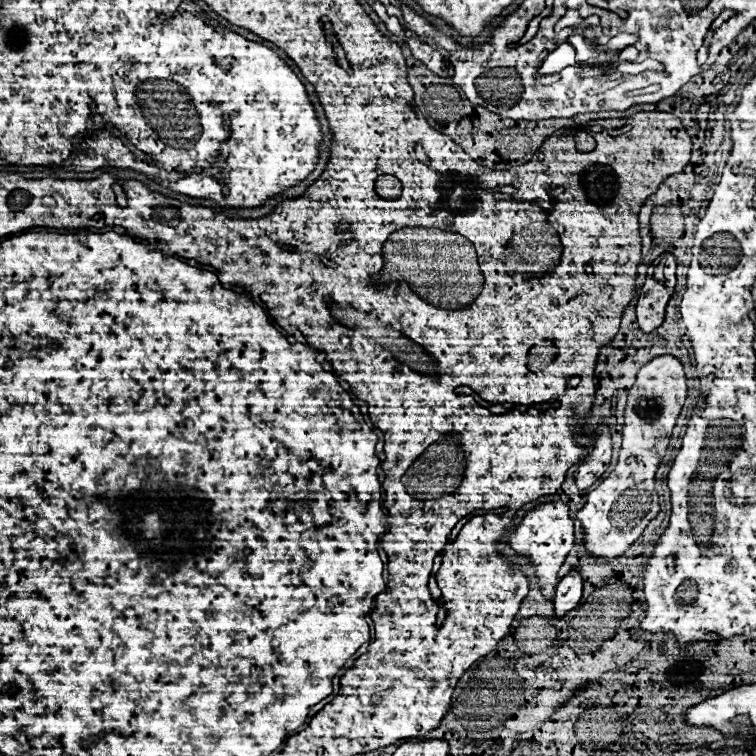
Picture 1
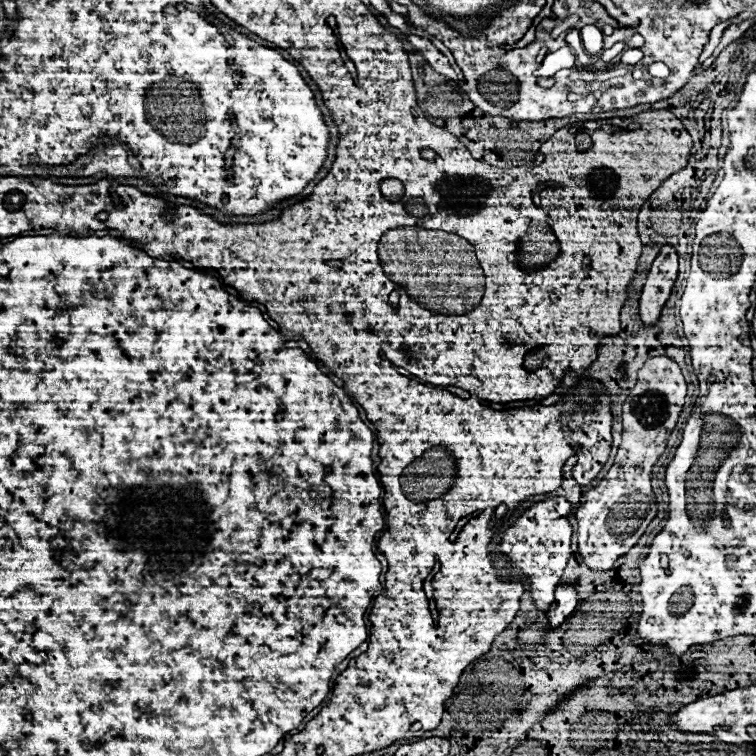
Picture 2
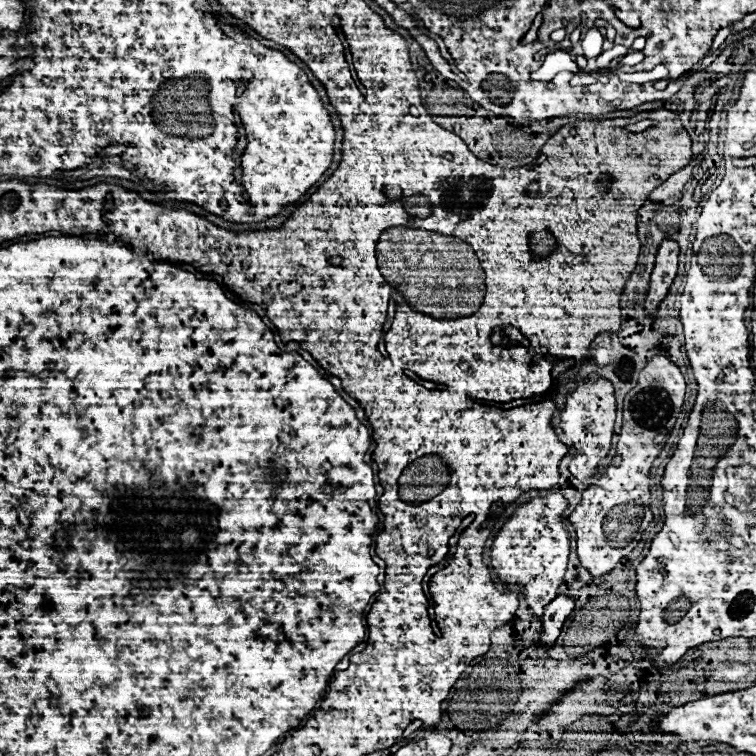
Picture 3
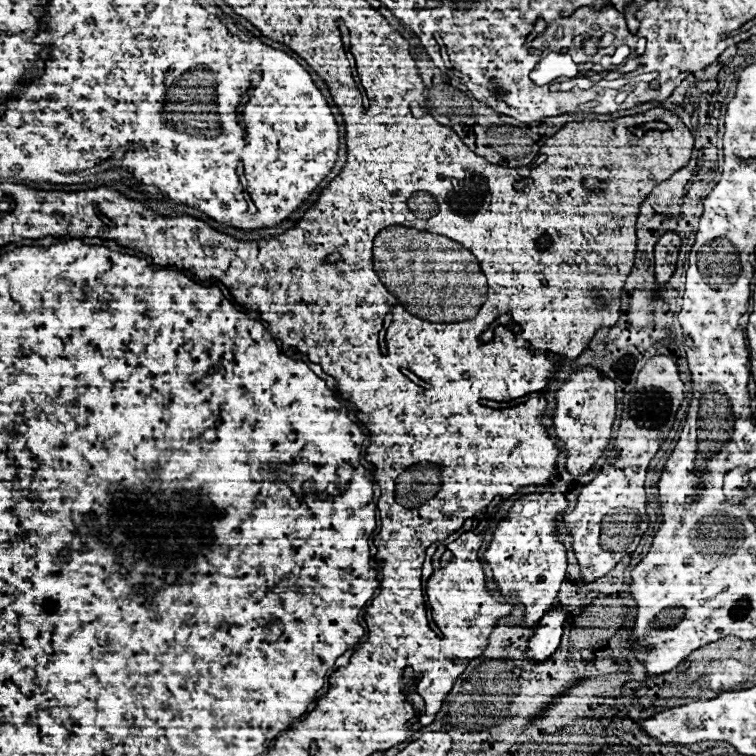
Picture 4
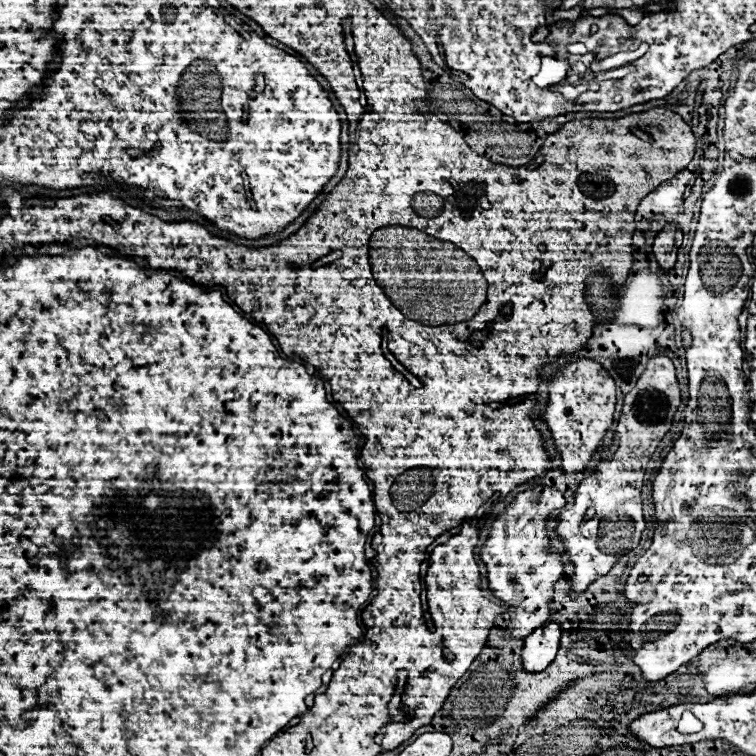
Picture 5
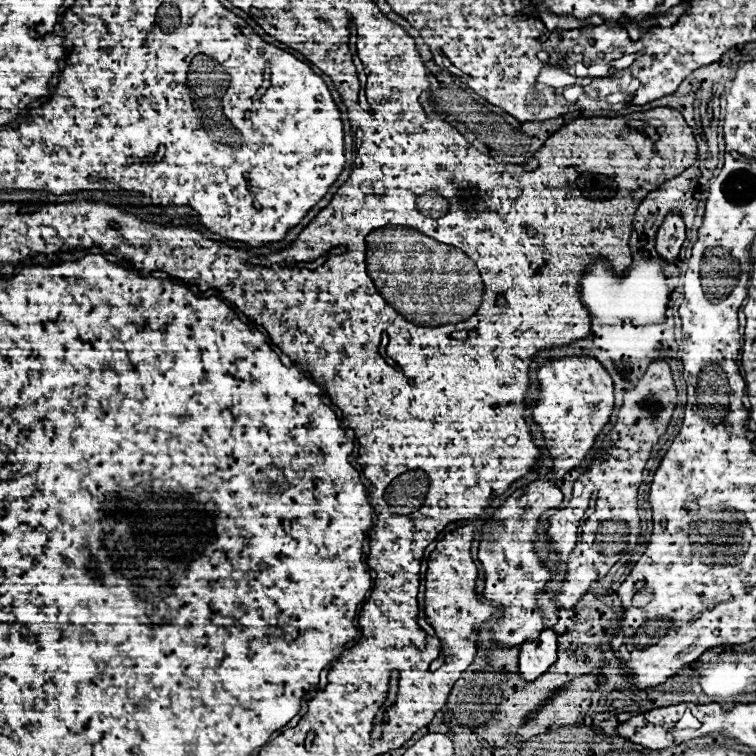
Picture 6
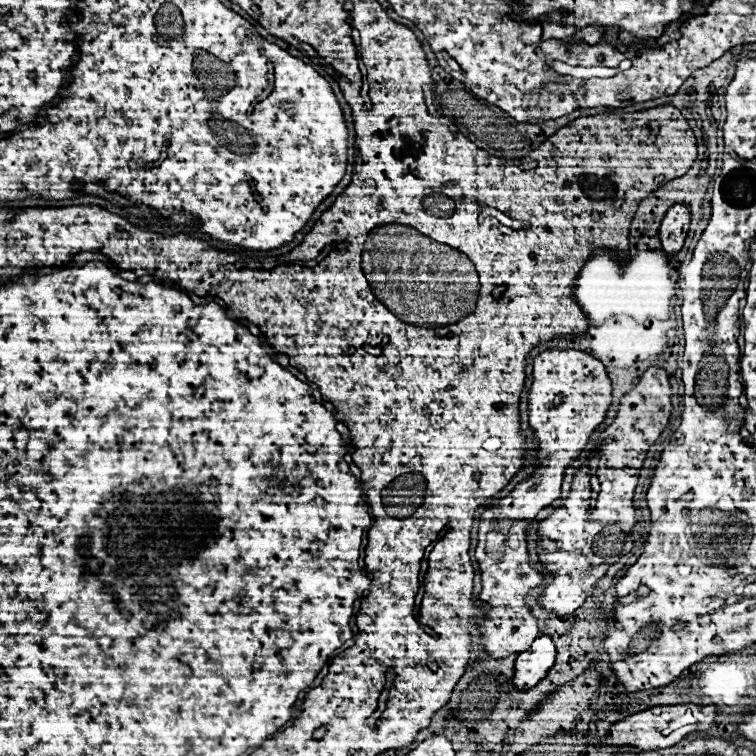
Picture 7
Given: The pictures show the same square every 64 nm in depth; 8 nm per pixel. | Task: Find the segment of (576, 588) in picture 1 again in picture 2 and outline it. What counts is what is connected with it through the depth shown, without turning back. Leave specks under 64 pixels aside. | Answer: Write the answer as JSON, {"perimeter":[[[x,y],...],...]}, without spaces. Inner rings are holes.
{"perimeter":[[[558,584],[556,600],[550,604],[550,610],[548,610],[548,624],[552,628],[560,626],[576,610],[576,604],[578,604],[576,586],[574,584]]]}

